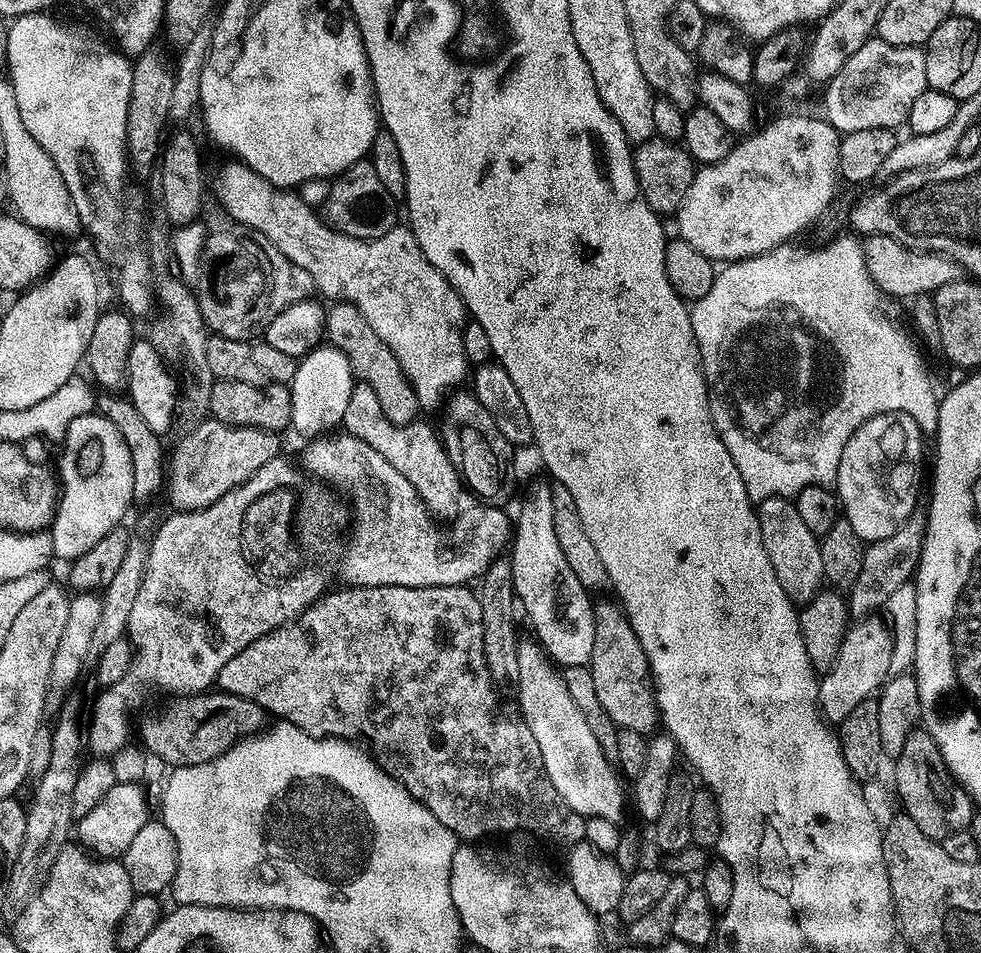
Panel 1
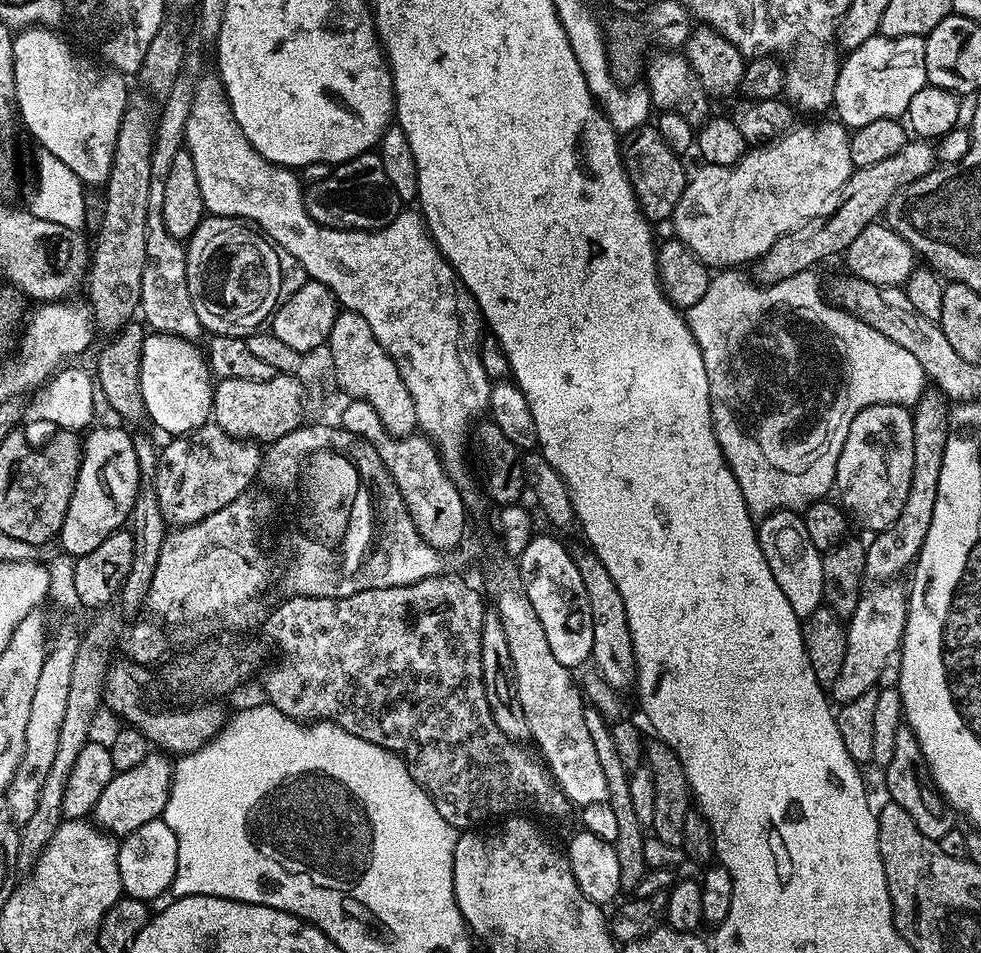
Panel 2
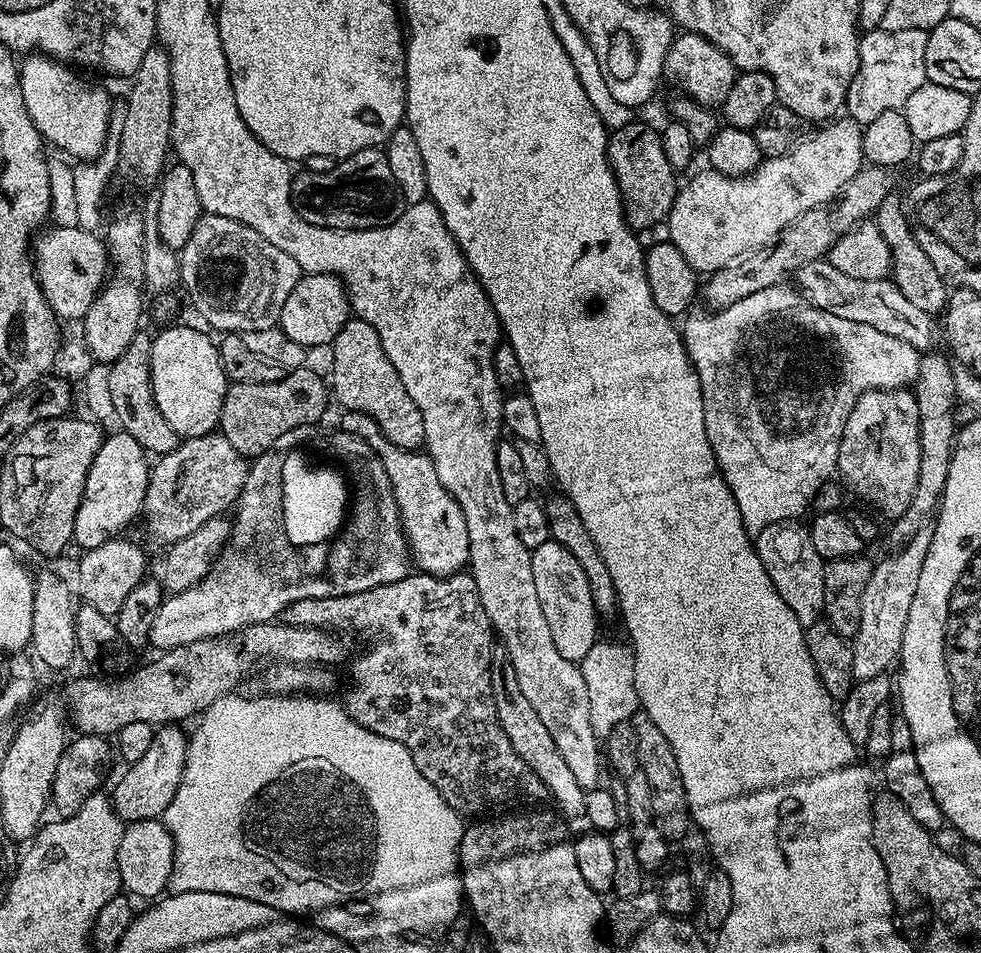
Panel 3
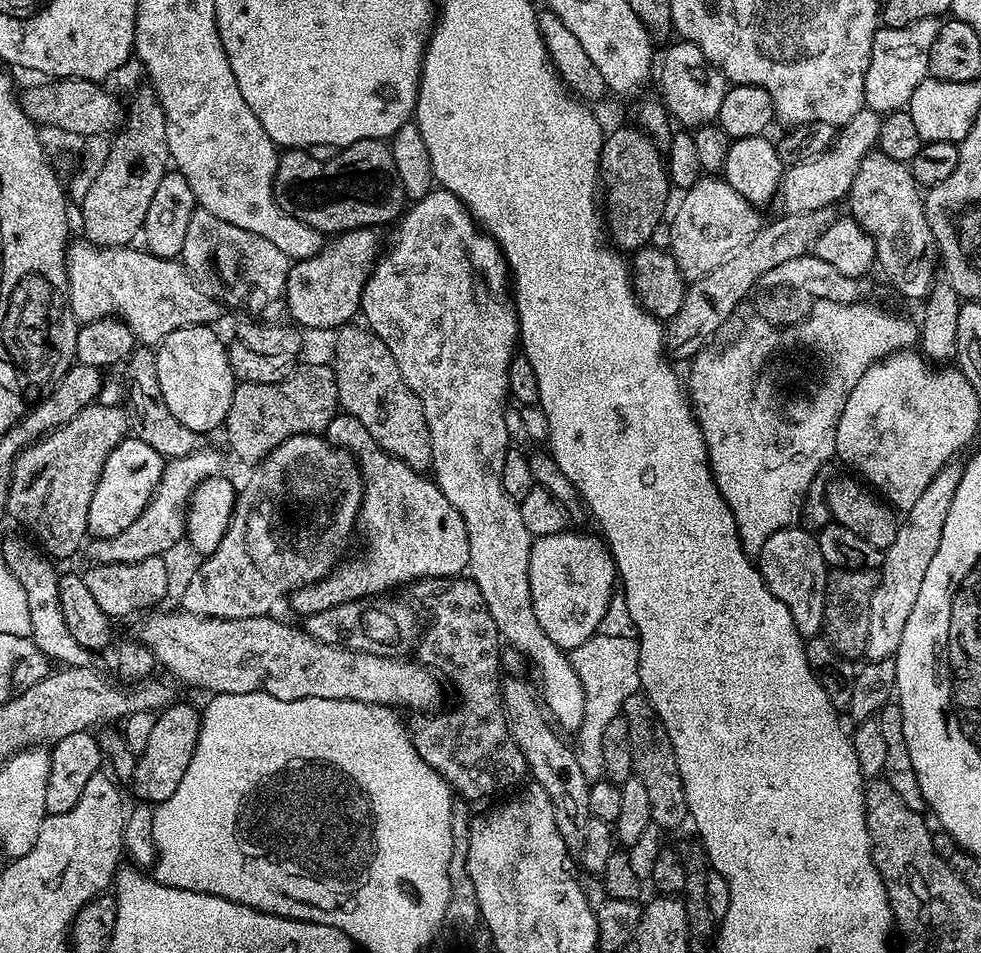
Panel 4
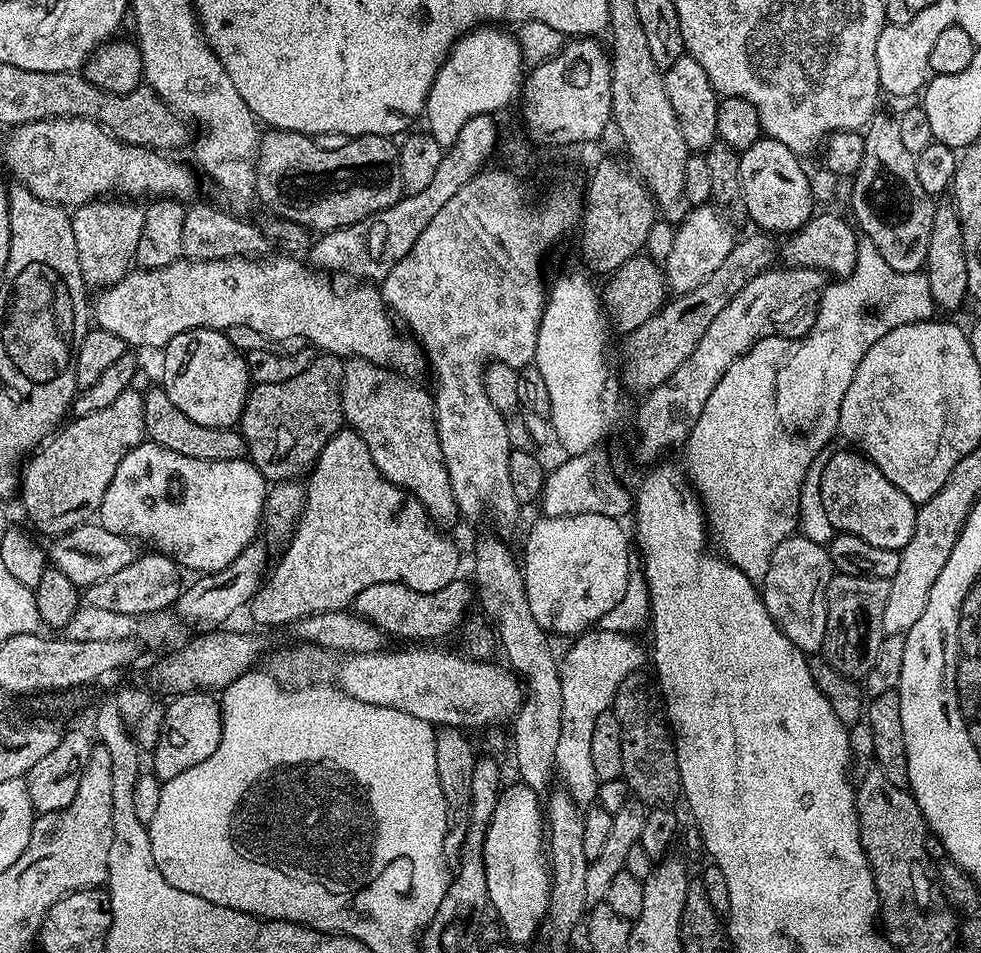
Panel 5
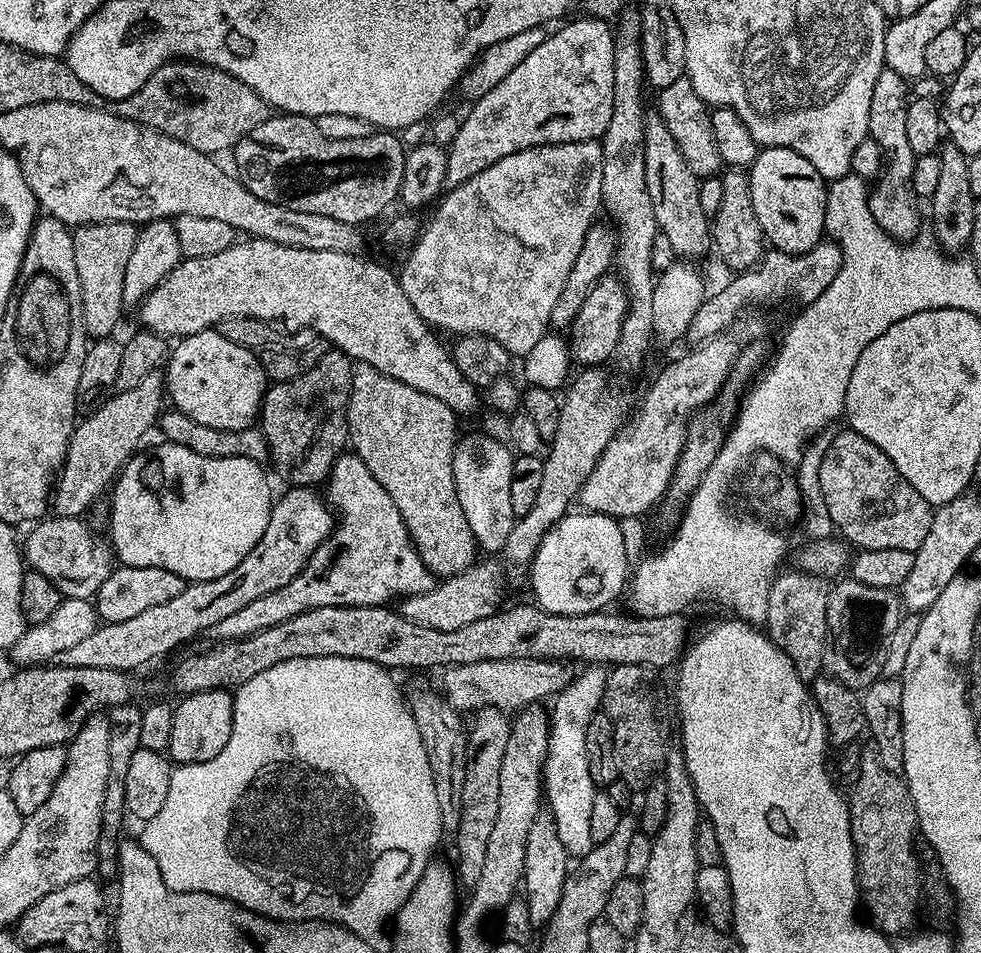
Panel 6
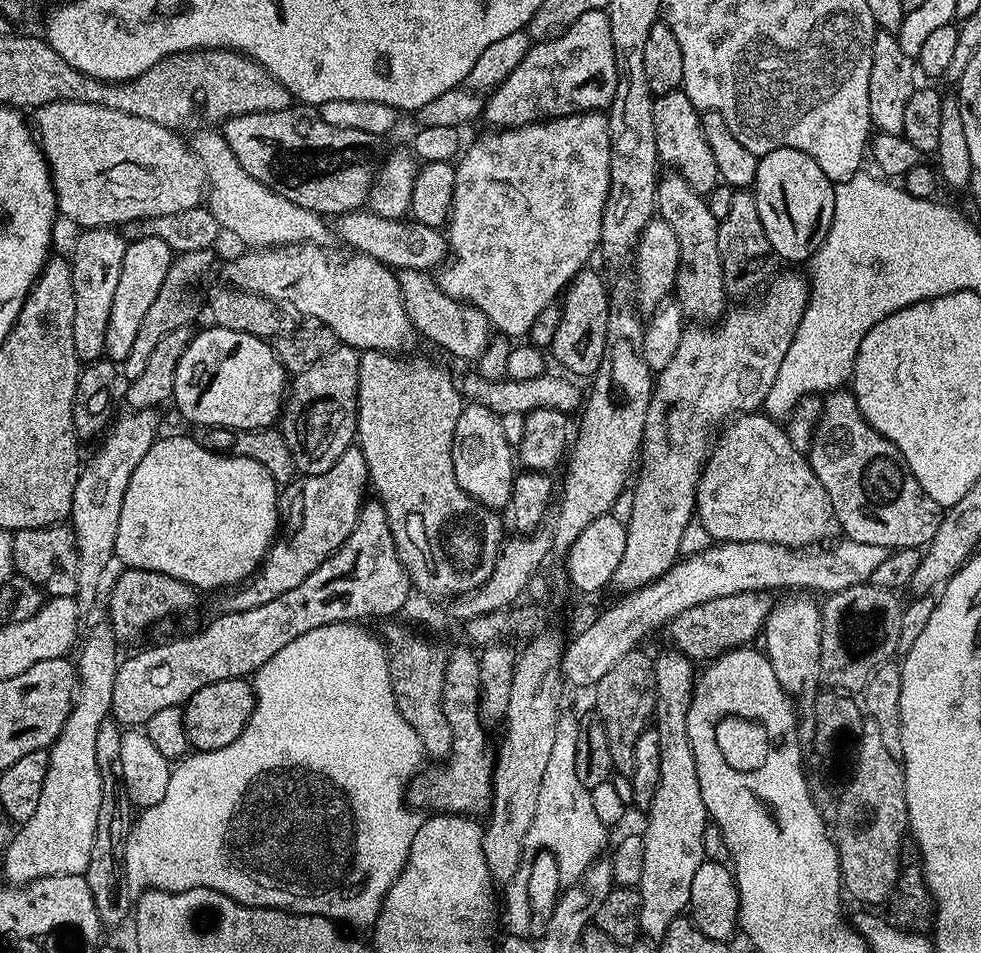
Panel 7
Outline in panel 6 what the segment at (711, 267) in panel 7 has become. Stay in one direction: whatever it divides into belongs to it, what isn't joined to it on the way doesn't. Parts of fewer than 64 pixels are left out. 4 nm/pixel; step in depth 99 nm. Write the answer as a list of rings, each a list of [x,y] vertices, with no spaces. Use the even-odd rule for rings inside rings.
[[[652,110],[644,118],[644,162],[646,168],[646,190],[650,190],[650,206],[654,206],[654,218],[659,235],[665,236],[670,242],[673,253],[680,258],[696,258],[710,252],[712,234],[710,231],[710,217],[702,214],[702,206],[698,203],[700,180],[692,173],[692,168],[686,162],[682,150],[678,150],[678,142],[666,124],[659,111]]]

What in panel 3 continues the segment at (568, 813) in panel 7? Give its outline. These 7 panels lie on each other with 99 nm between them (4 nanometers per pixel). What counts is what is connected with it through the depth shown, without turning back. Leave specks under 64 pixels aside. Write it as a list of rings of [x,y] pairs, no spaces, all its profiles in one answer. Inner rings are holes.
[[[598,642],[584,657],[578,661],[582,678],[586,682],[586,694],[590,698],[590,726],[597,738],[607,737],[610,730],[619,724],[627,724],[640,708],[640,699],[634,686],[634,658],[631,647],[620,644]]]

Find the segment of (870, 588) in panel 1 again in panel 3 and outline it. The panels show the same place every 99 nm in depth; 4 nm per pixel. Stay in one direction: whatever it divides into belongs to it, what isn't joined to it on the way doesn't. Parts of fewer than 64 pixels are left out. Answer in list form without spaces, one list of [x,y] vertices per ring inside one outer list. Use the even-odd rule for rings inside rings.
[[[928,350],[920,356],[920,374],[914,384],[914,395],[916,405],[918,406],[918,414],[920,415],[920,457],[918,458],[918,486],[914,488],[914,498],[910,498],[910,506],[906,506],[906,510],[902,515],[895,517],[891,521],[892,529],[888,532],[888,540],[893,546],[905,544],[907,540],[925,523],[924,520],[928,515],[931,517],[937,511],[940,497],[944,494],[946,486],[946,478],[948,471],[952,465],[952,450],[956,443],[958,435],[958,423],[952,417],[952,407],[957,407],[956,383],[952,369],[953,361],[947,355],[936,352],[937,350]]]

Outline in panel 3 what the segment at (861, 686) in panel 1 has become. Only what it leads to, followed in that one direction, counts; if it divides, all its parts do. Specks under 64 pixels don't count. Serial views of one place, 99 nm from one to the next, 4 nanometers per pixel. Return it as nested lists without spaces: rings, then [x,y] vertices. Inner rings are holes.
[[[922,526],[905,544],[899,545],[897,556],[885,564],[877,563],[870,574],[866,594],[862,594],[862,618],[858,634],[851,641],[852,679],[865,680],[883,675],[888,667],[897,663],[906,630],[906,618],[910,618],[910,602],[914,602],[914,590],[918,590],[918,578],[922,574],[922,562],[930,550],[932,528]]]

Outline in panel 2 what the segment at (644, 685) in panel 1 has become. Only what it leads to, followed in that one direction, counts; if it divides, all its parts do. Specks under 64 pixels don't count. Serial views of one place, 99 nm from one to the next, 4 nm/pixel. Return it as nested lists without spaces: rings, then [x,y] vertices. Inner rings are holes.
[[[591,550],[583,551],[580,553],[577,551],[574,559],[578,566],[578,574],[582,574],[582,586],[586,586],[586,602],[590,606],[590,618],[594,622],[591,663],[596,663],[595,671],[611,688],[622,690],[630,687],[631,684],[633,687],[637,683],[636,655],[622,594],[618,594],[618,586],[614,586],[614,578],[610,578],[610,570],[602,566],[596,553]]]

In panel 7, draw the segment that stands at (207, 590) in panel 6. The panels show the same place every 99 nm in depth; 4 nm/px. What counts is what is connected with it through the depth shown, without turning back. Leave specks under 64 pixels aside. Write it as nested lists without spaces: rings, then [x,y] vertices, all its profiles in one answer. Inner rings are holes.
[[[356,446],[348,448],[346,454],[342,454],[342,458],[338,458],[338,462],[334,462],[334,466],[330,466],[330,470],[326,470],[326,474],[306,476],[291,484],[283,485],[278,496],[282,527],[277,531],[275,540],[268,548],[268,553],[264,555],[263,564],[243,584],[233,587],[225,595],[229,596],[218,606],[219,611],[254,610],[254,606],[263,606],[265,602],[271,602],[272,599],[294,590],[294,586],[306,582],[306,578],[310,578],[310,574],[314,574],[314,570],[318,570],[318,566],[322,566],[322,562],[326,562],[326,558],[331,556],[333,552],[337,552],[342,546],[342,542],[346,542],[346,538],[350,538],[354,526],[360,520],[360,507],[366,499],[364,491],[369,491],[369,488],[366,458]]]

